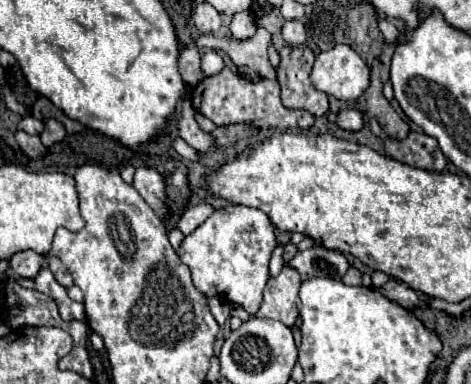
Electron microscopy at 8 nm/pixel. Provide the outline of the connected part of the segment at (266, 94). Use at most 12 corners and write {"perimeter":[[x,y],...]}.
{"perimeter":[[228,68],[194,86],[194,108],[216,126],[314,124],[280,102],[276,80],[250,82]]}

